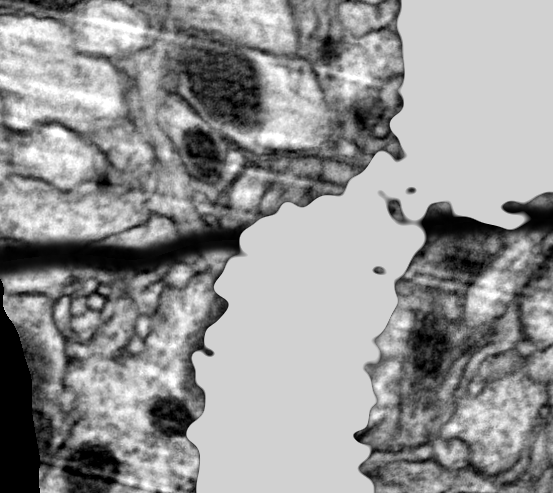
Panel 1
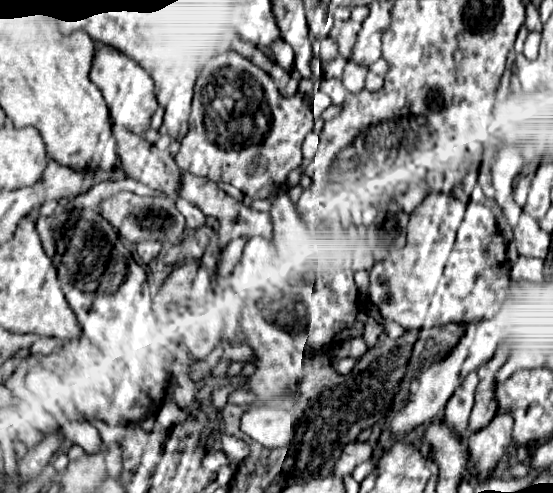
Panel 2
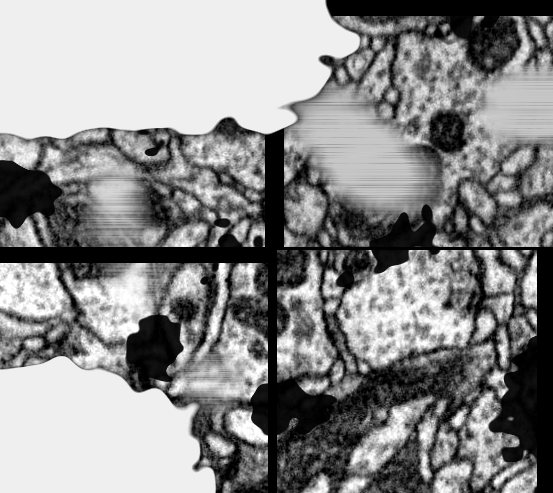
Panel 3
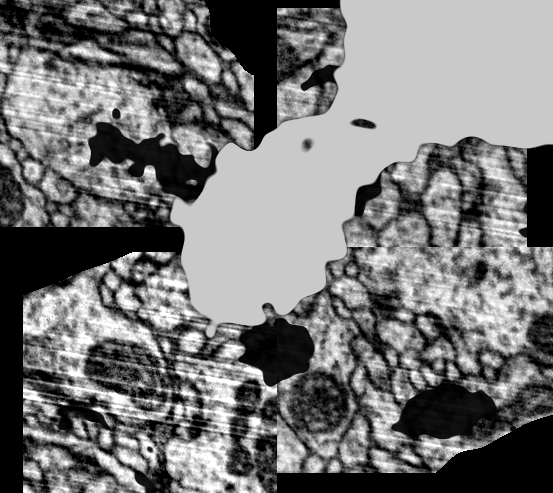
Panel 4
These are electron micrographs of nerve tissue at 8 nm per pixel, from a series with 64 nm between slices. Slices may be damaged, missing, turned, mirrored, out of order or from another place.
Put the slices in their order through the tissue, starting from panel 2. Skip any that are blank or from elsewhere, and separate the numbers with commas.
2, 3, 1, 4

